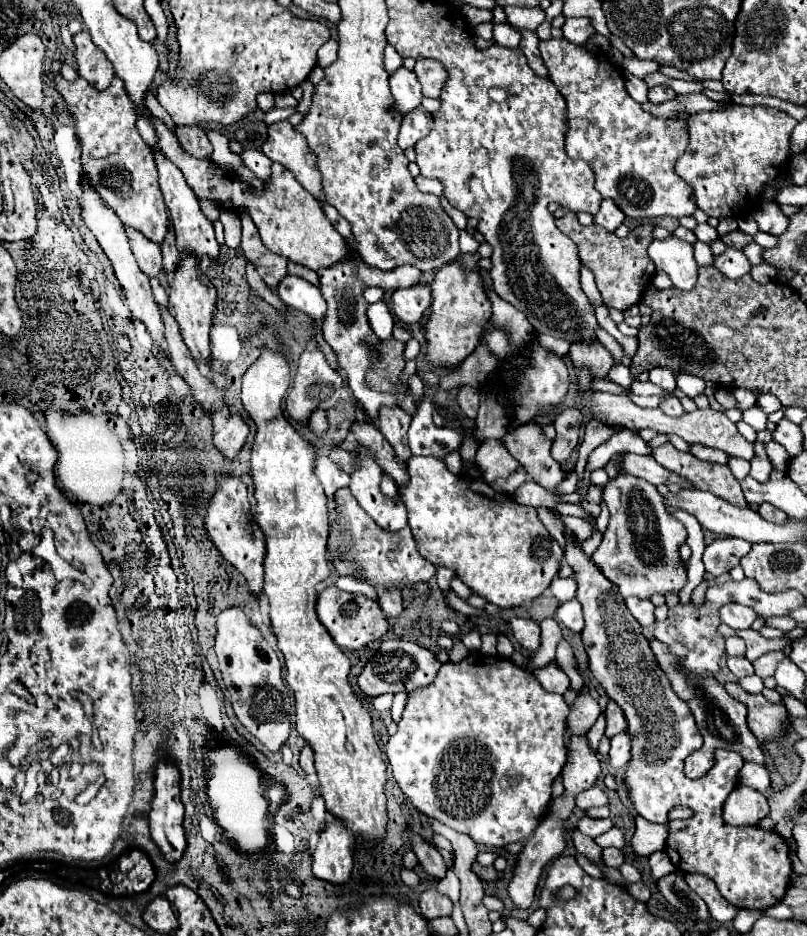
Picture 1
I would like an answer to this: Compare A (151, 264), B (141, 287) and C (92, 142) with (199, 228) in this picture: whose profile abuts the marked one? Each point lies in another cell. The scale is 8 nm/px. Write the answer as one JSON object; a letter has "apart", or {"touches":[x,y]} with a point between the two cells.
{"A":"apart","B":"apart","C":{"touches":[160,189]}}

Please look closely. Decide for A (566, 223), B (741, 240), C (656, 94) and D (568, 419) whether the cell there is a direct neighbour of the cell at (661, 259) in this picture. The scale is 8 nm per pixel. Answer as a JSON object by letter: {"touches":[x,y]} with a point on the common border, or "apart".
{"A":{"touches":[650,257]},"B":"apart","C":"apart","D":"apart"}

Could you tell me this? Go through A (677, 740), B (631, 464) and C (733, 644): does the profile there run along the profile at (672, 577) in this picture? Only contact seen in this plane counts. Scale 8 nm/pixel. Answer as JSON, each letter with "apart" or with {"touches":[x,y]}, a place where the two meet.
{"A":{"touches":[606,578]},"B":{"touches":[638,477]},"C":"apart"}

